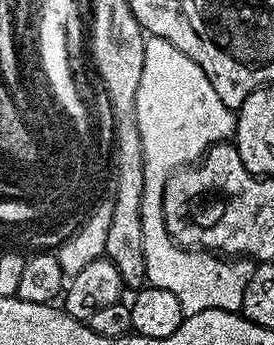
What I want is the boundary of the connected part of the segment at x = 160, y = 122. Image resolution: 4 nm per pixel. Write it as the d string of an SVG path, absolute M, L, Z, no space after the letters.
M149 36L145 41L143 78L139 78L139 90L135 94L133 115L137 122L141 149L143 150L143 200L141 221L143 222L143 258L145 279L152 287L171 290L179 298L186 316L194 316L203 310L237 310L241 306L241 292L247 290L251 264L245 258L226 258L204 250L190 250L175 243L165 229L163 218L163 190L169 177L179 168L186 167L205 155L213 144L228 141L234 135L237 118L234 109L223 106L223 98L215 94L215 86L203 74L203 70L187 54L175 50L171 42L158 36Z

